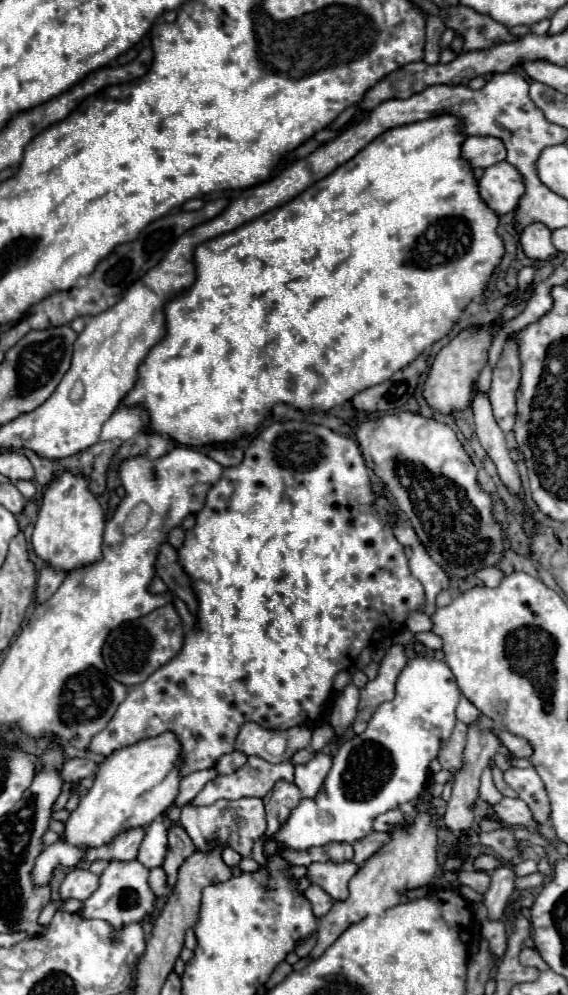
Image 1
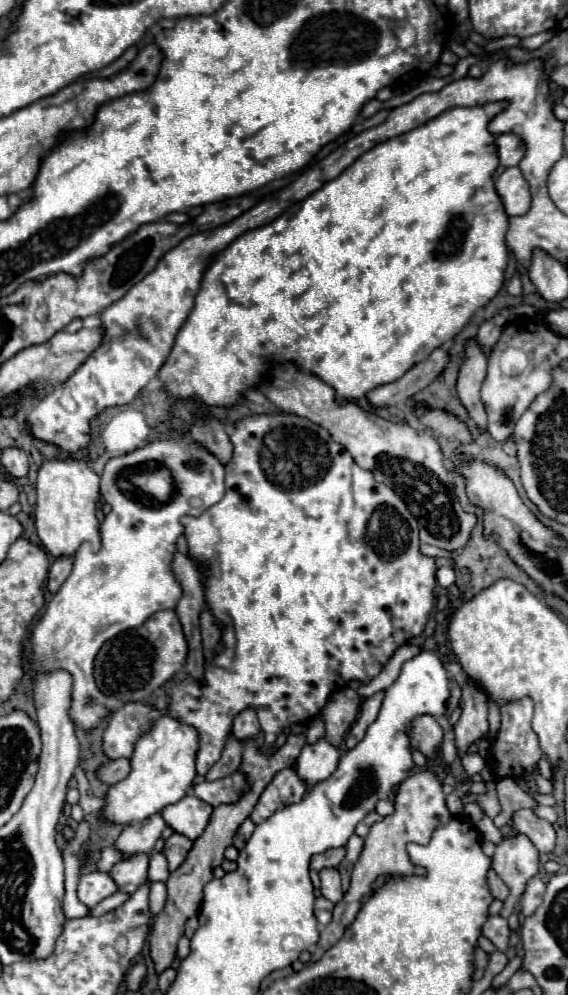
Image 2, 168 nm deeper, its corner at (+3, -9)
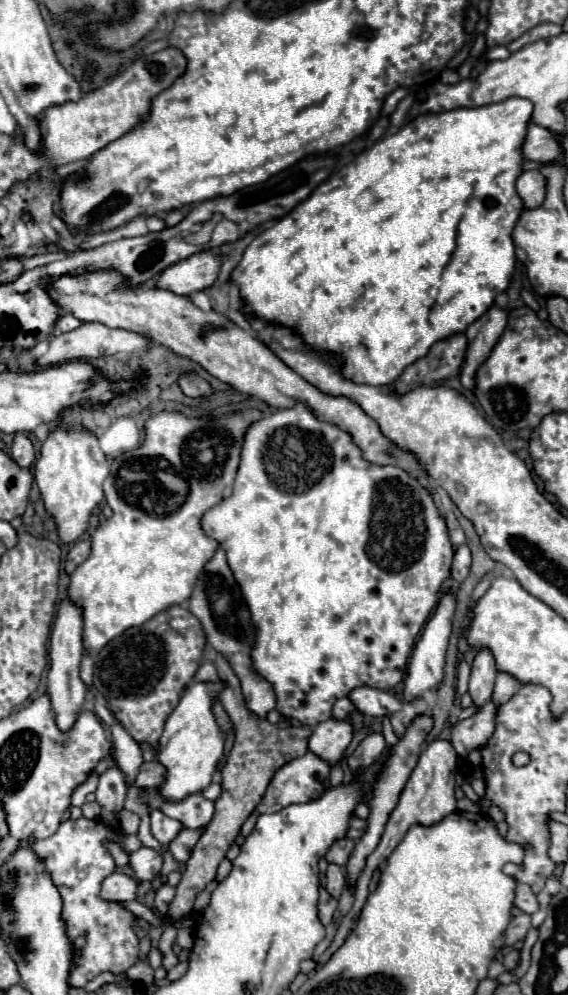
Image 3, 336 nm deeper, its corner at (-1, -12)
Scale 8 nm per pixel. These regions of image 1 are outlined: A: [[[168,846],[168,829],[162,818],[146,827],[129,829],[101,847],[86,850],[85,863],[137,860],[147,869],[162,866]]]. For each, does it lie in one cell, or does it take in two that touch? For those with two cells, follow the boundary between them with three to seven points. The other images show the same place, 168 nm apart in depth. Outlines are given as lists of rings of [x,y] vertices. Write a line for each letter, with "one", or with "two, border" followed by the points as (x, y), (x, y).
A: two, border (144, 828), (144, 834), (137, 849), (136, 859)

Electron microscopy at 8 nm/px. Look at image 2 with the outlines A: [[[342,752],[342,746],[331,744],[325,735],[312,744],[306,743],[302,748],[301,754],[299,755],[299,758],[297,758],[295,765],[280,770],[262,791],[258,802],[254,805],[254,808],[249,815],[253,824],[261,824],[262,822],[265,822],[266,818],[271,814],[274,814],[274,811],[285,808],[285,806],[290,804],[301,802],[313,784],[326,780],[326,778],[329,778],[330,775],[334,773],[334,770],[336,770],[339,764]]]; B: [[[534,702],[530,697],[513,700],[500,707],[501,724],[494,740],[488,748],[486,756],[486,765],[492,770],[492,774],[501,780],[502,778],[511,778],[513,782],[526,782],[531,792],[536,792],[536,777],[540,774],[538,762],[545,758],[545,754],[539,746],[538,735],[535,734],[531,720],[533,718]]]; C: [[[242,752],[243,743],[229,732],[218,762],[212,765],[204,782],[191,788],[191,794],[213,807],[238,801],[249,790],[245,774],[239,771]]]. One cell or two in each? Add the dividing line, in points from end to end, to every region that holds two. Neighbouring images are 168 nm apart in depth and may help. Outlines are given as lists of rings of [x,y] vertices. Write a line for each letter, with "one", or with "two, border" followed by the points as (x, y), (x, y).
A: two, border (294, 766), (298, 776), (309, 788)
B: one
C: two, border (238, 771), (217, 779), (206, 779)

